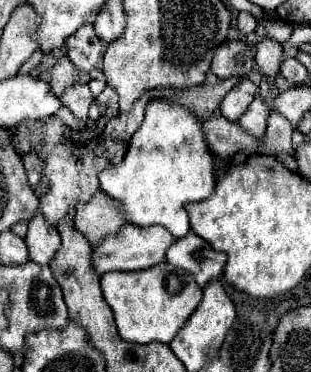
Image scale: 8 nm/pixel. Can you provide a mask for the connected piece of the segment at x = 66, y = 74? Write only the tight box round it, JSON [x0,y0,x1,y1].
[40,57,90,97]

